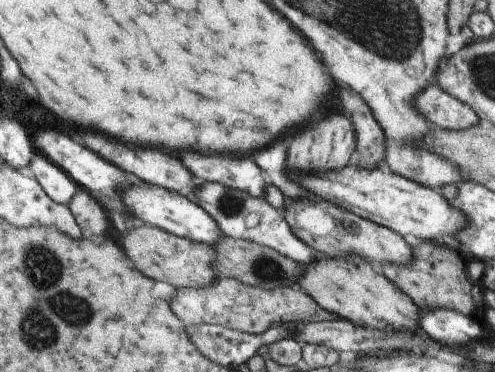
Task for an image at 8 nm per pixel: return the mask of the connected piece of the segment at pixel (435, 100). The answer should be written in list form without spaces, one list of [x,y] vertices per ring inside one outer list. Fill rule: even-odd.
[[[435,82],[429,84],[413,102],[417,112],[437,128],[464,130],[475,127],[479,122],[479,118],[467,104],[444,92]]]

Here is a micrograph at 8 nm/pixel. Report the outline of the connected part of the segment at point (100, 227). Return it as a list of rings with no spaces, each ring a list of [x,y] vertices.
[[[78,187],[66,206],[80,230],[87,228],[93,235],[103,235],[109,219],[107,212],[85,189]]]

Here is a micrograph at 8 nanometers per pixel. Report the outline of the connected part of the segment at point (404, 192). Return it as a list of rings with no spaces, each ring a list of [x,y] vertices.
[[[345,166],[343,170],[313,174],[311,178],[297,174],[295,180],[291,180],[313,196],[374,224],[389,228],[410,241],[437,242],[458,251],[456,235],[468,226],[465,214],[454,208],[437,190],[415,184],[393,172],[357,170],[353,166]]]

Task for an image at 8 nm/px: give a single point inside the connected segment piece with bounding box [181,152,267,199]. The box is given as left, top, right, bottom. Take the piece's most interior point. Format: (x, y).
(239, 174)

